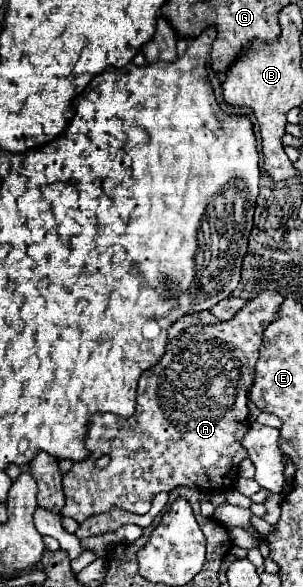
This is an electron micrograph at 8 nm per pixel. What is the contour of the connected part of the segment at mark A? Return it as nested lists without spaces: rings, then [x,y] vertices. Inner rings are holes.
[[[263,292],[249,300],[235,318],[211,326],[191,326],[181,332],[179,338],[169,340],[167,352],[153,368],[141,374],[137,390],[137,412],[131,418],[117,418],[113,414],[91,416],[87,448],[91,456],[83,462],[75,462],[73,468],[63,476],[65,508],[61,516],[69,516],[79,524],[95,514],[103,514],[111,508],[121,508],[133,514],[145,514],[151,508],[151,500],[161,490],[173,490],[177,486],[189,486],[195,490],[221,490],[233,488],[239,472],[241,460],[247,458],[245,448],[241,448],[241,436],[249,428],[247,420],[247,396],[253,380],[253,368],[259,358],[259,346],[267,324],[279,318],[279,308],[283,304],[279,292]],[[109,456],[105,468],[97,468],[95,460]]]

